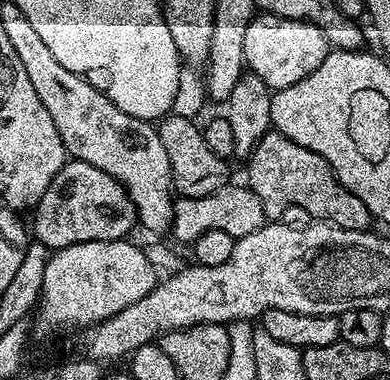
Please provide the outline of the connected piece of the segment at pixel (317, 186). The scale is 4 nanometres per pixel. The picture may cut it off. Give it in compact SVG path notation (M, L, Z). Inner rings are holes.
M267 131L251 155L246 157L245 164L245 183L261 200L264 217L279 218L286 208L300 208L311 215L308 217L312 221L336 224L345 230L366 232L372 227L371 211L365 202L361 202L361 198L357 198L357 194L341 186L329 162L325 162L325 158L313 150L305 150L305 146L297 146L297 142L285 138L285 134Z

